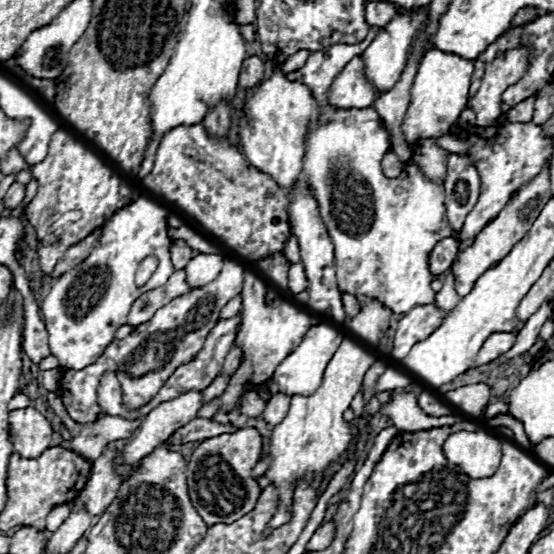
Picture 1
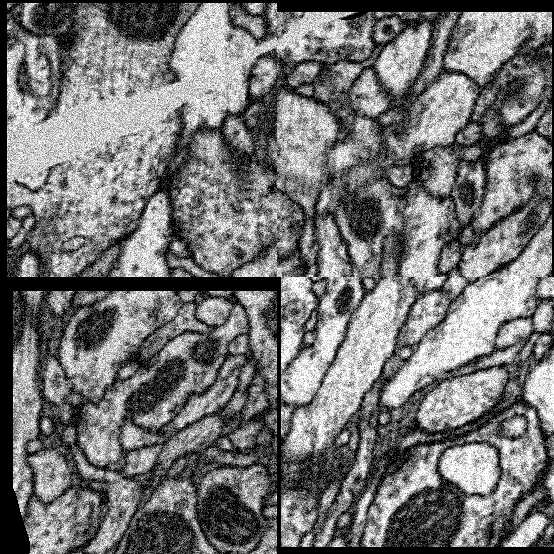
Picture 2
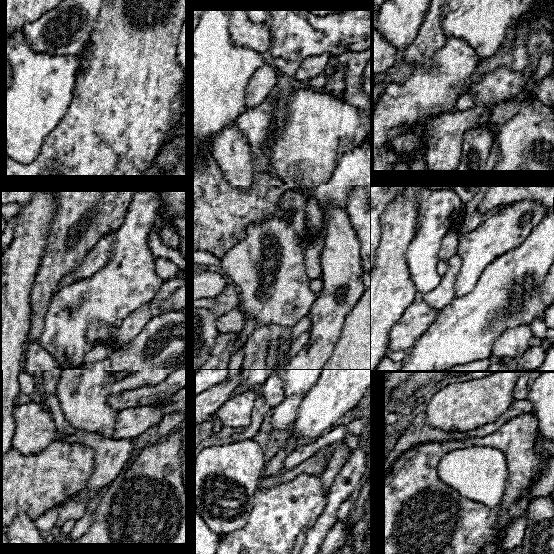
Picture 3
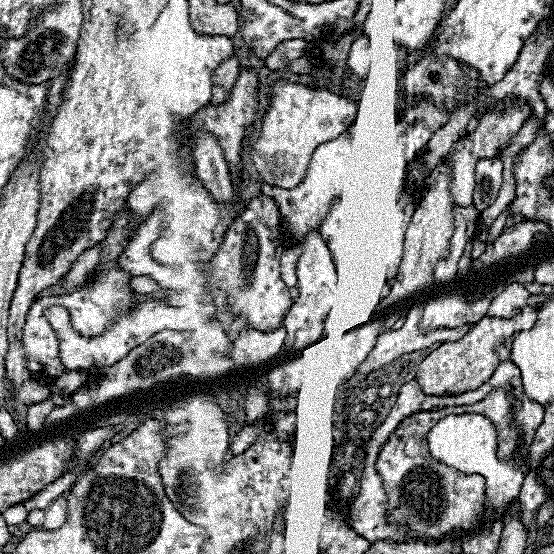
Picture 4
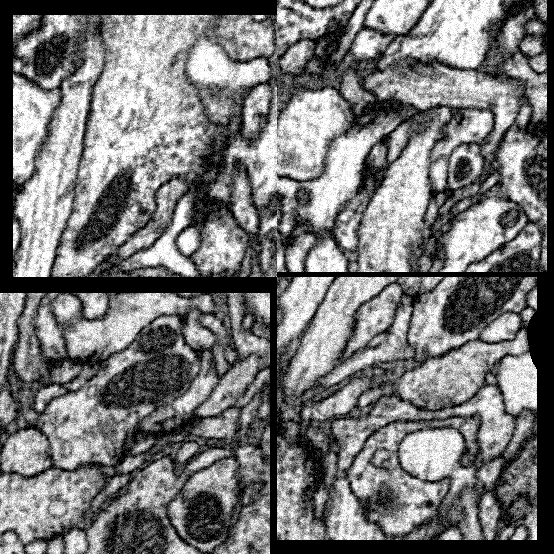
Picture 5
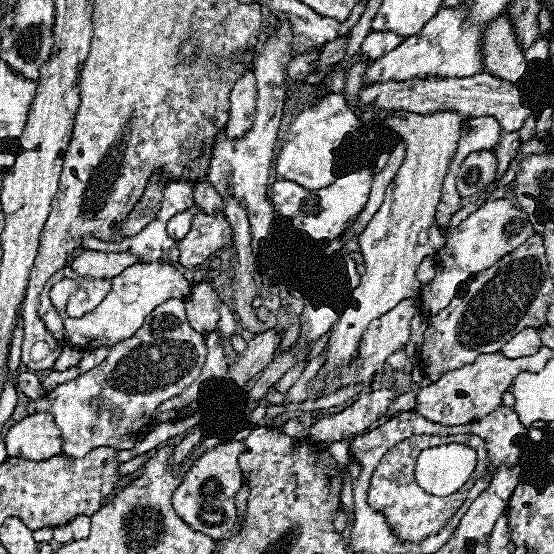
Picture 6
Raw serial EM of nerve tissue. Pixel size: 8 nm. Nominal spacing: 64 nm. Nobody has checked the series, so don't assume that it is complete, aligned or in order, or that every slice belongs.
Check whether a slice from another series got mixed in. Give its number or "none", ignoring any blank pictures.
none

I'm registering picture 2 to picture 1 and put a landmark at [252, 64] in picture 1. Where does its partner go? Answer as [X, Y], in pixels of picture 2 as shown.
[267, 62]

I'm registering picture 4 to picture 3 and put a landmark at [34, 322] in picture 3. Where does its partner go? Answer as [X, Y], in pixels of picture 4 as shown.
[12, 339]

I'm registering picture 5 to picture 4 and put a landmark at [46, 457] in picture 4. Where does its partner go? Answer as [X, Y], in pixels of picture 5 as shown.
[71, 492]

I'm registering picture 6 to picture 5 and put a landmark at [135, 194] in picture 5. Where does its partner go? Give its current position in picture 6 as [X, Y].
[123, 180]

